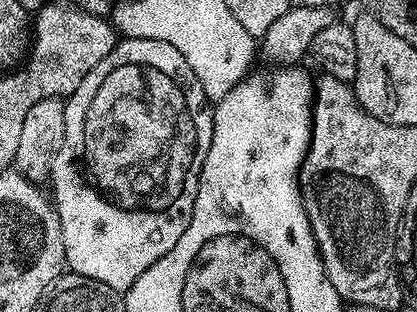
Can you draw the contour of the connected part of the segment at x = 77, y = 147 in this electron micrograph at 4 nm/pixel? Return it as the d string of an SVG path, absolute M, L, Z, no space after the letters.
M126 38L120 40L115 50L105 55L105 59L97 63L97 67L93 67L86 75L79 78L79 85L66 98L63 110L65 111L65 139L61 143L61 151L57 151L55 156L49 183L55 187L53 204L61 223L66 268L77 275L85 275L114 289L126 291L133 287L135 280L144 271L153 267L153 263L157 263L157 259L161 259L161 255L173 251L177 239L181 239L181 235L185 235L185 227L189 227L189 219L193 215L193 203L197 199L199 172L203 169L215 130L212 106L197 75L193 73L189 63L185 61L185 56L177 51L176 47L159 42L157 39Z

